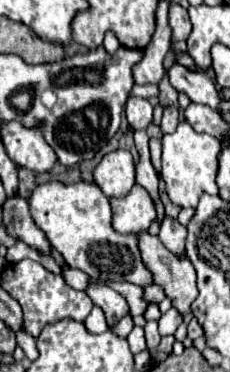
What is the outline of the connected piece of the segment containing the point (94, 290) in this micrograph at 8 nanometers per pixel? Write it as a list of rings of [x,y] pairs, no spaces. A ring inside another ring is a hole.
[[[90,283],[86,287],[86,293],[94,301],[94,305],[98,305],[106,313],[106,319],[108,319],[110,327],[116,323],[116,319],[128,315],[126,299],[118,291],[114,291],[112,287],[100,285],[100,283]]]

